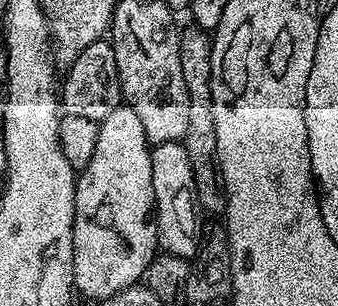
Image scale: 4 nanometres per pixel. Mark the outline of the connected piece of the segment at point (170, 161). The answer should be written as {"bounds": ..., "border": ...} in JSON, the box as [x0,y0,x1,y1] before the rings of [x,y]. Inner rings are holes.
{"bounds":[151,141,202,258],"border":[[[178,141],[152,145],[151,151],[152,186],[156,196],[154,220],[159,248],[170,255],[195,258],[198,252],[198,242],[202,237],[202,225],[196,222],[198,206],[194,187],[194,171],[190,167],[190,155],[186,155],[186,147]]]}

